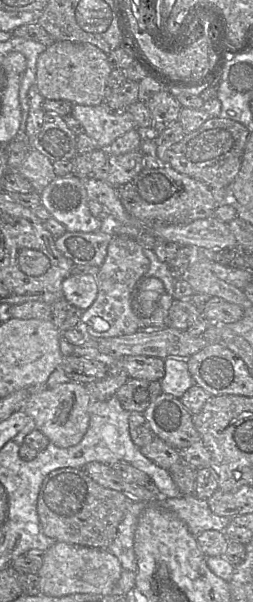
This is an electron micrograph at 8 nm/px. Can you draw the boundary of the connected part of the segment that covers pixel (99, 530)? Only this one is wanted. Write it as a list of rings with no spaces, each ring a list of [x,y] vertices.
[[[62,468],[44,479],[38,495],[37,513],[43,533],[56,542],[107,549],[133,502],[138,501],[99,485],[83,469]]]

